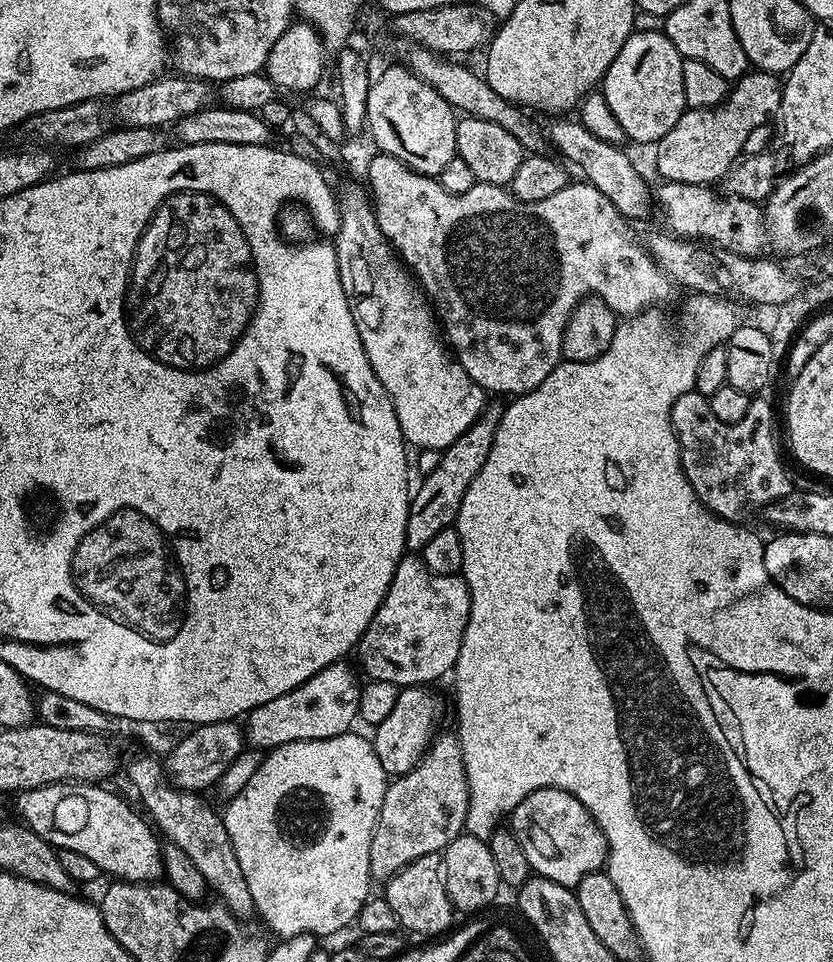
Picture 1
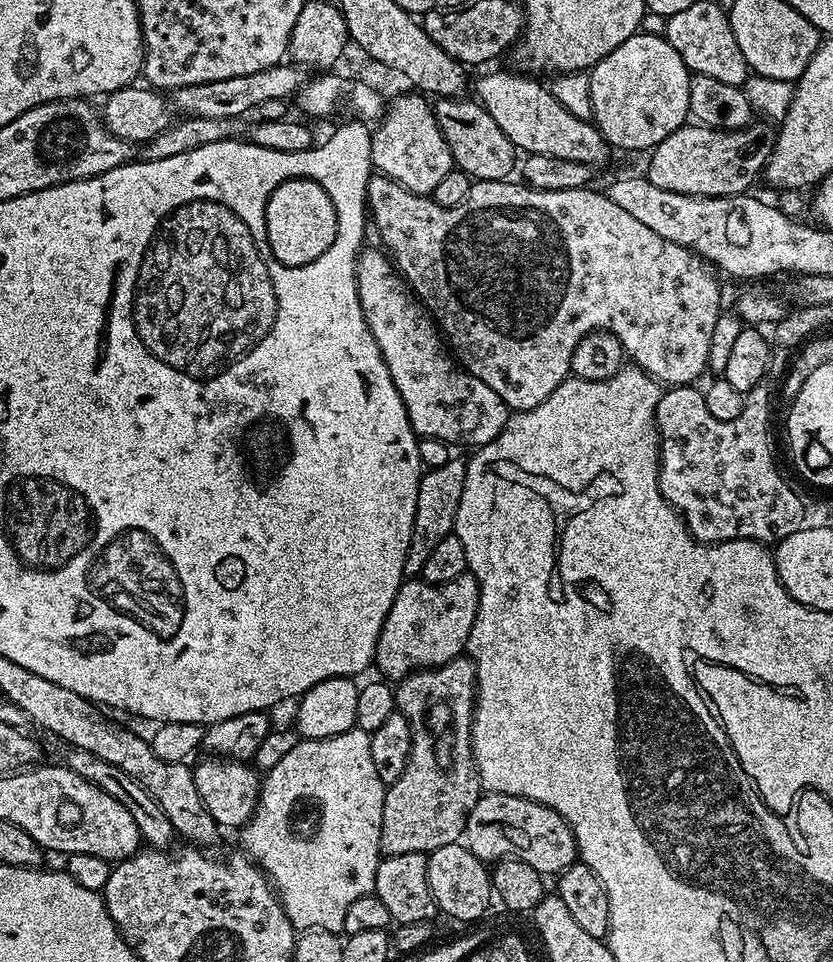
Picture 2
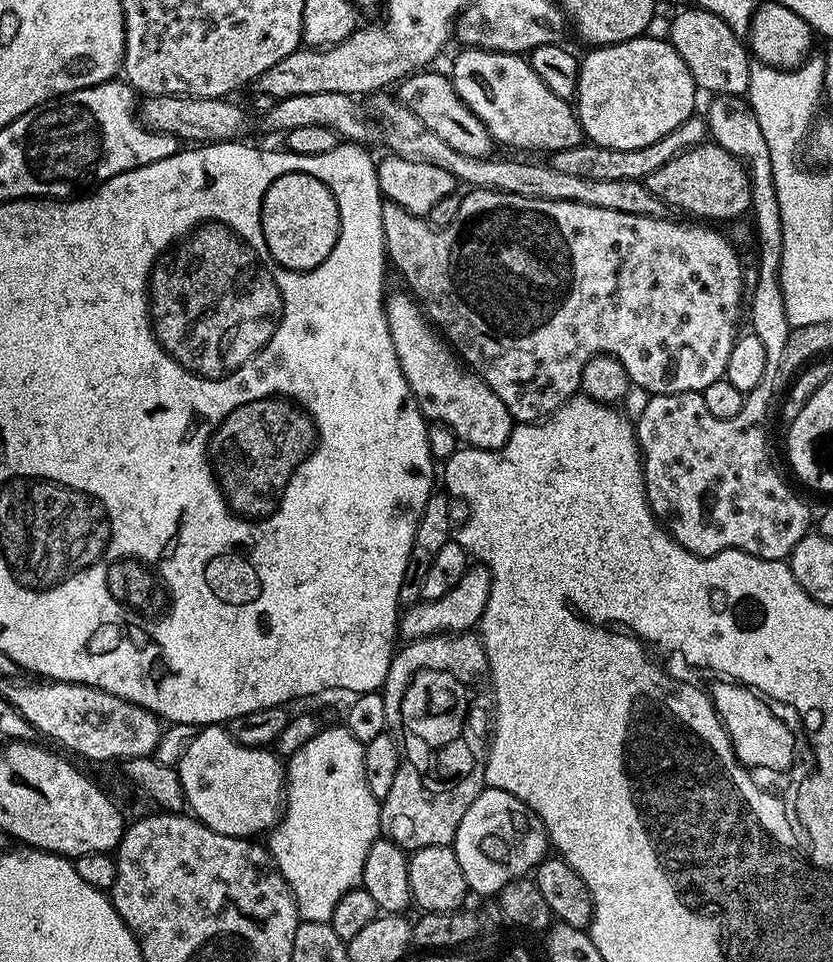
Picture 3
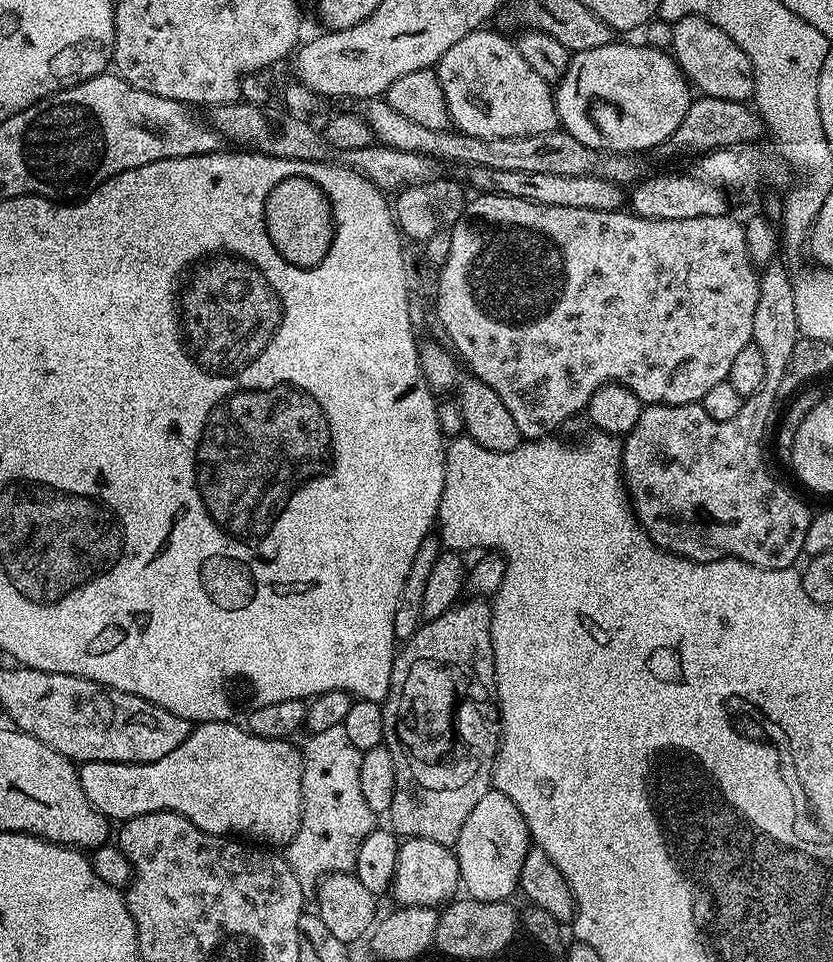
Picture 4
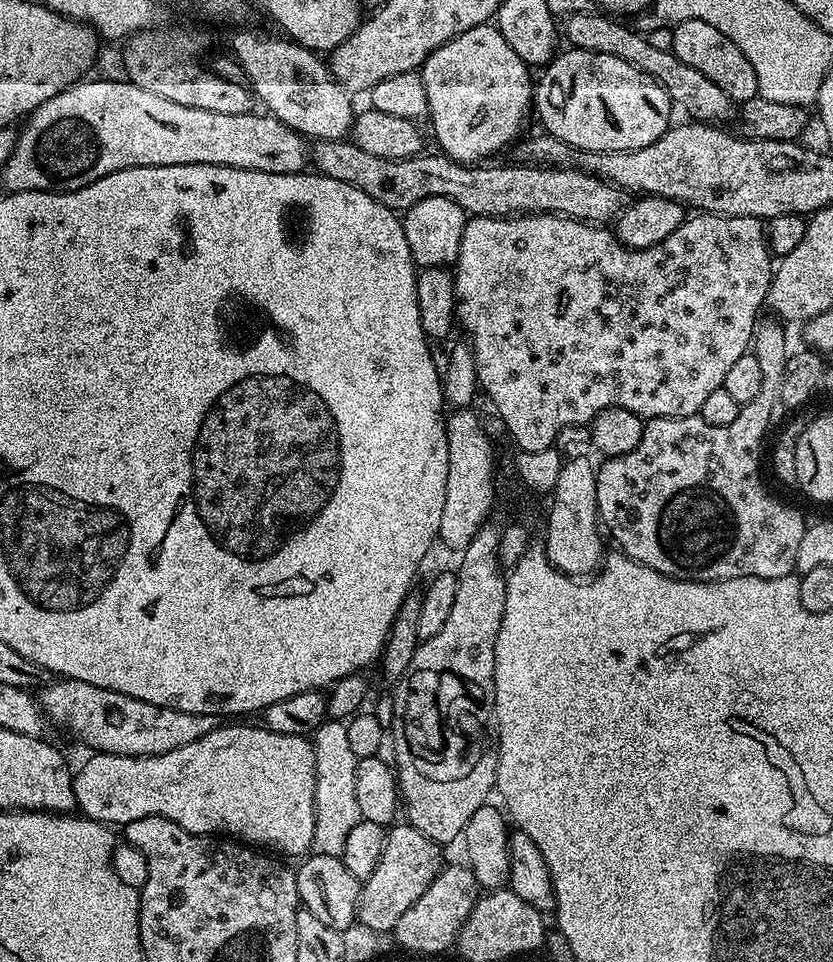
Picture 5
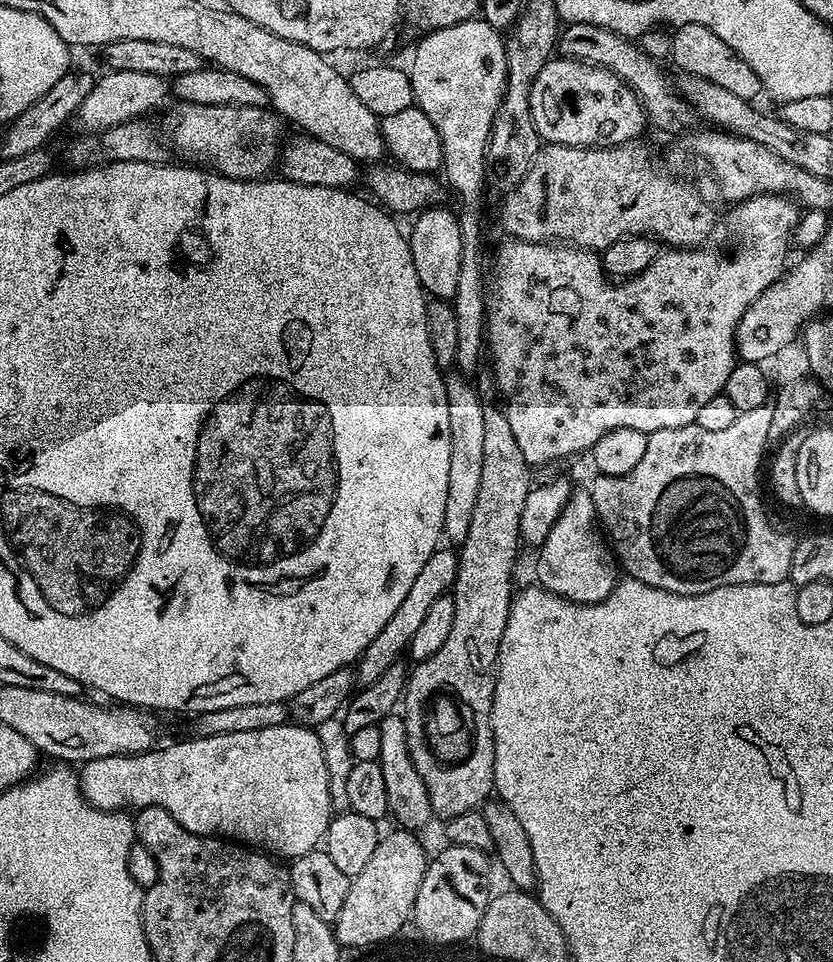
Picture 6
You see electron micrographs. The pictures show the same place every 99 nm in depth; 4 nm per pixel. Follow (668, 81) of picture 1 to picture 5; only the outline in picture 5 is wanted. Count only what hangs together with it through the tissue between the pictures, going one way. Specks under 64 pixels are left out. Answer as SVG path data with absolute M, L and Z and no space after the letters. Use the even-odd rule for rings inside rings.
M575 46L569 47L567 50L569 52L561 51L559 54L552 57L551 62L541 71L544 73L538 76L534 84L534 112L535 115L540 115L540 124L544 127L541 129L543 129L547 135L558 138L562 142L566 142L570 147L576 148L580 152L642 150L642 146L650 146L650 142L658 142L658 138L662 138L662 134L668 131L670 125L673 123L672 112L674 113L674 105L670 94L666 94L666 90L657 80L650 78L650 74L646 74L642 70L630 66L630 62L622 62L622 58L614 58L614 54L591 52L590 50L582 50Z

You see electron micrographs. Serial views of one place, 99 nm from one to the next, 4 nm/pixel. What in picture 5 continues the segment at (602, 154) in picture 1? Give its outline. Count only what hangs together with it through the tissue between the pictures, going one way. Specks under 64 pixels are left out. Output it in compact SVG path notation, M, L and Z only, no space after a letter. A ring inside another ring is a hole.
M492 22L474 26L474 30L466 30L438 46L426 58L419 74L426 86L427 119L432 120L432 132L440 143L439 151L460 164L475 165L487 161L484 160L487 156L506 147L512 139L515 141L521 135L520 127L528 112L530 116L534 108L534 76L528 72L531 72L529 65L524 64L514 50L510 50L506 38L502 38Z

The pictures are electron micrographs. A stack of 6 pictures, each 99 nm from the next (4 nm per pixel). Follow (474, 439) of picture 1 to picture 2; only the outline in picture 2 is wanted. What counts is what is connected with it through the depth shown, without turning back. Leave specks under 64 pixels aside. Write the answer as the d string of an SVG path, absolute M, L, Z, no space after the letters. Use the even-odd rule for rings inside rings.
M449 458L446 466L429 468L421 475L418 486L418 506L414 514L414 530L410 534L410 546L404 567L405 577L419 577L422 566L426 566L426 557L430 555L430 550L434 550L434 546L438 546L442 538L453 535L456 527L456 511L458 502L462 502L467 469L467 463L463 459L460 461Z

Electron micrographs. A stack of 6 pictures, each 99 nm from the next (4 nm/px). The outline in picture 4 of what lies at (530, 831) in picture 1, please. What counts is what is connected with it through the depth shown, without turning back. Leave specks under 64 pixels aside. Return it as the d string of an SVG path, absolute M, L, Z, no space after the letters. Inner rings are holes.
M490 790L482 794L474 810L470 810L470 818L466 818L462 834L458 834L454 845L463 891L468 891L465 893L478 902L507 901L508 895L519 889L522 862L526 860L529 847L526 818L522 818L518 806L501 792Z

